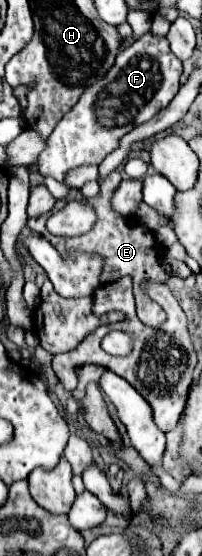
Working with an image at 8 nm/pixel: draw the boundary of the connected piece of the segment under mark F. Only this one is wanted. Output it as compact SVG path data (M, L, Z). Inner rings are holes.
M145 33L133 45L117 55L115 65L95 85L87 87L79 103L63 115L39 155L39 173L65 183L71 169L81 165L99 165L133 127L149 121L165 109L179 91L181 61L171 53L167 39Z

